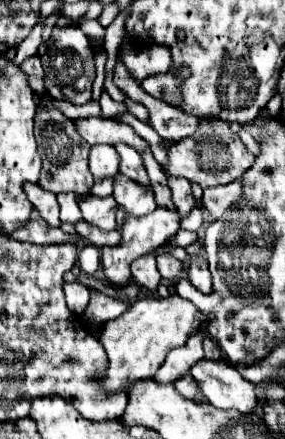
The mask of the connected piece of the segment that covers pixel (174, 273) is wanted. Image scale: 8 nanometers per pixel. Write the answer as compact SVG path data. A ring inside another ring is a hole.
M164 253L156 255L158 259L158 271L166 281L178 281L182 277L182 261L178 261L174 255Z

